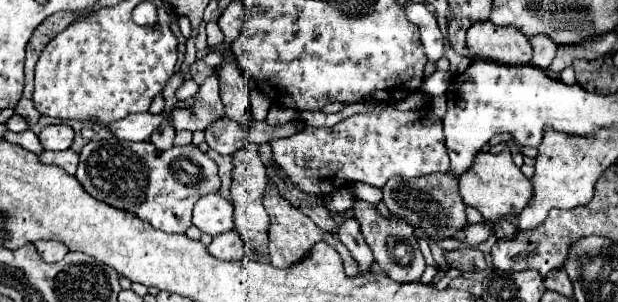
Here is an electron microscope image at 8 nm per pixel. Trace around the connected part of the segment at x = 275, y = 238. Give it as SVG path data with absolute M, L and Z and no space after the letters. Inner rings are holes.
M268 187L268 195L264 197L264 207L272 219L272 225L268 229L268 237L270 237L270 263L278 269L290 269L294 263L302 261L304 257L310 255L312 247L318 243L318 241L324 241L328 243L330 247L334 247L338 251L338 255L342 257L342 263L344 263L344 271L348 277L356 277L358 275L358 267L356 267L356 261L350 257L350 251L340 243L340 239L336 235L328 235L328 233L322 233L314 223L312 219L308 219L302 211L296 211L296 207L288 205L286 199L280 199L280 195L276 195L276 187Z

